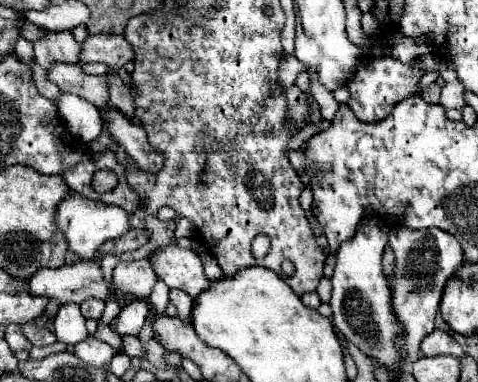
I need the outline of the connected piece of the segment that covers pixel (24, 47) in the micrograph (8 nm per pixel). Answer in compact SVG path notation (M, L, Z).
M18 38L18 42L16 42L16 56L22 56L24 58L24 64L26 66L32 66L34 64L32 42L28 42L26 38Z

